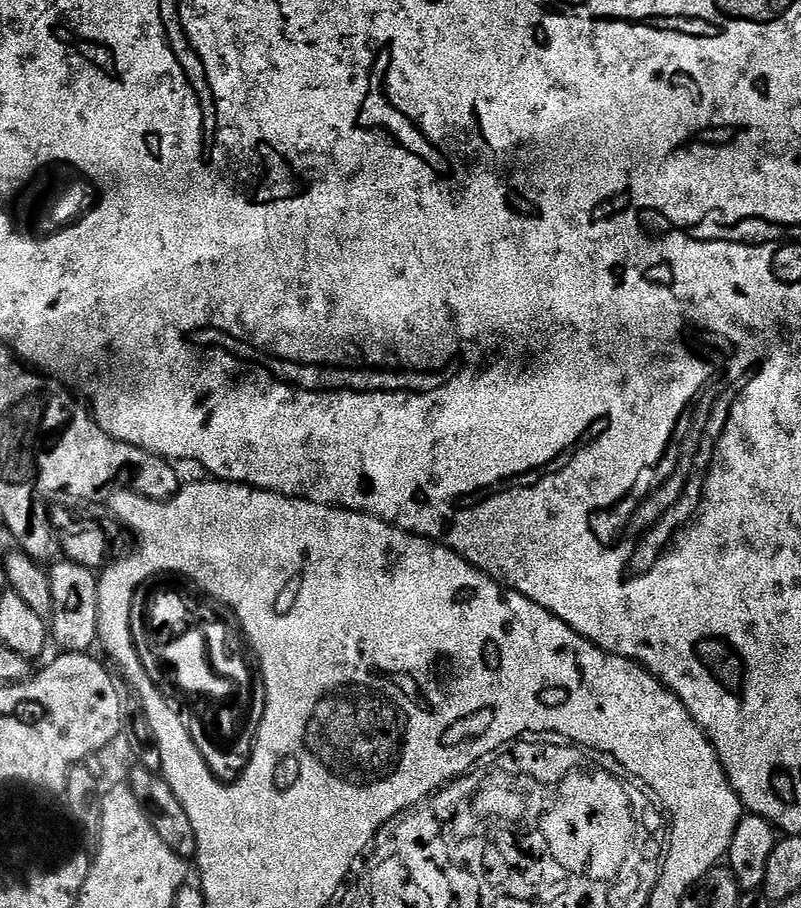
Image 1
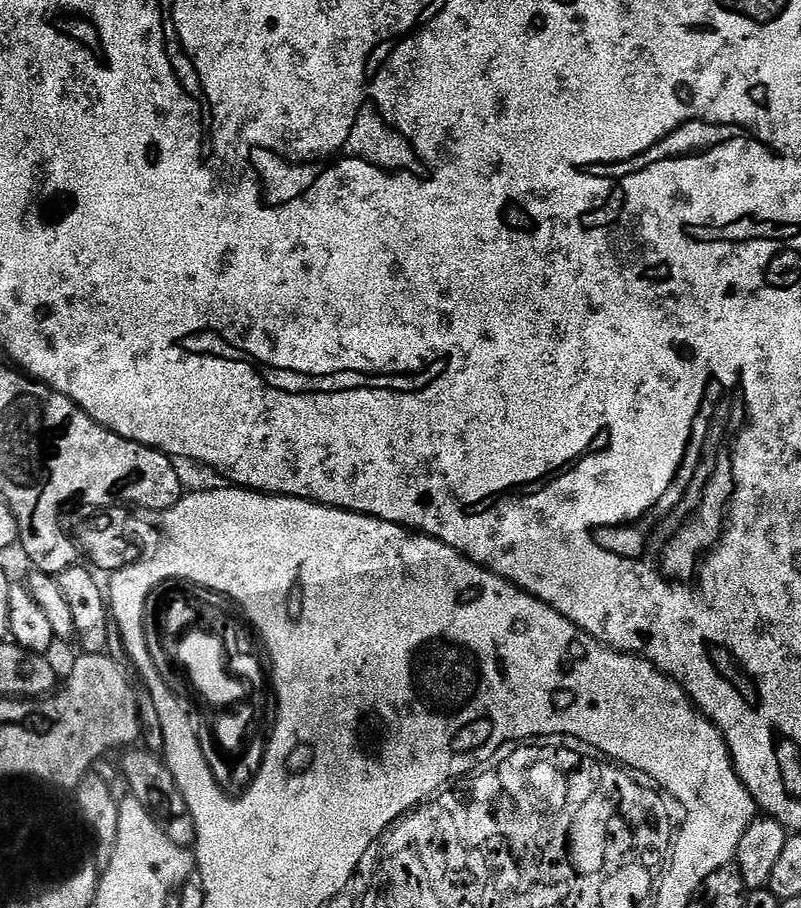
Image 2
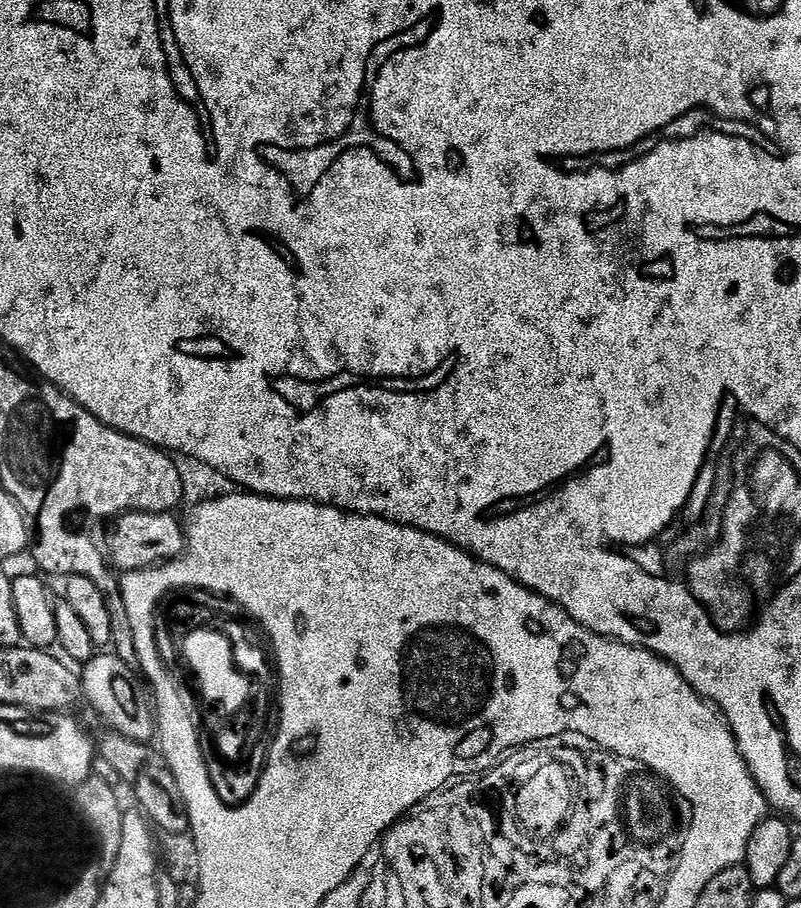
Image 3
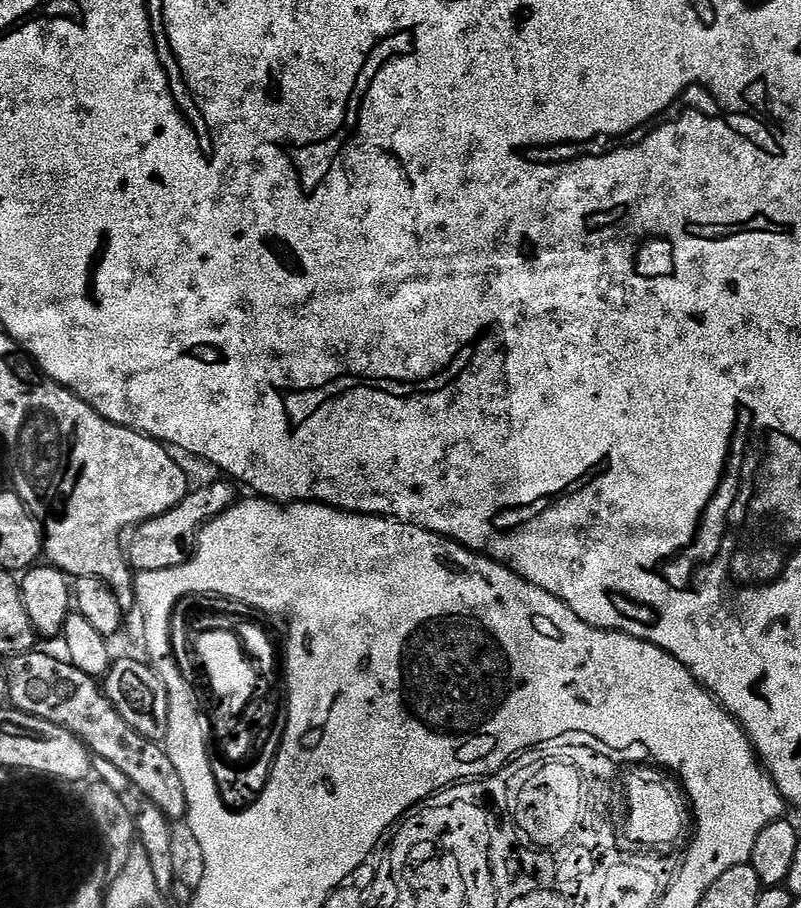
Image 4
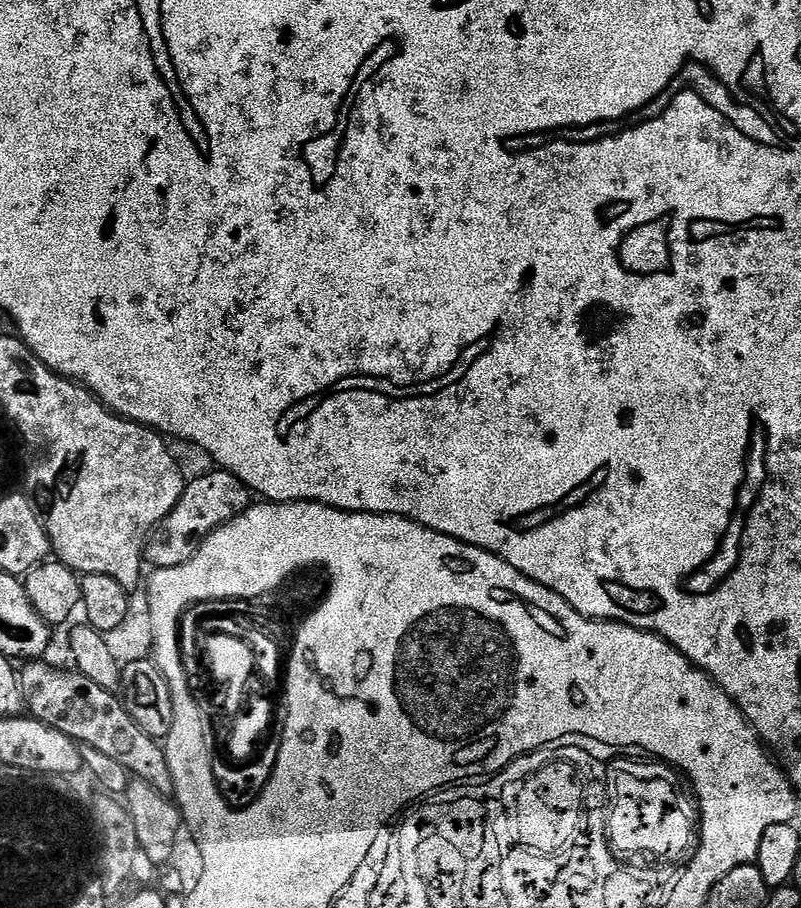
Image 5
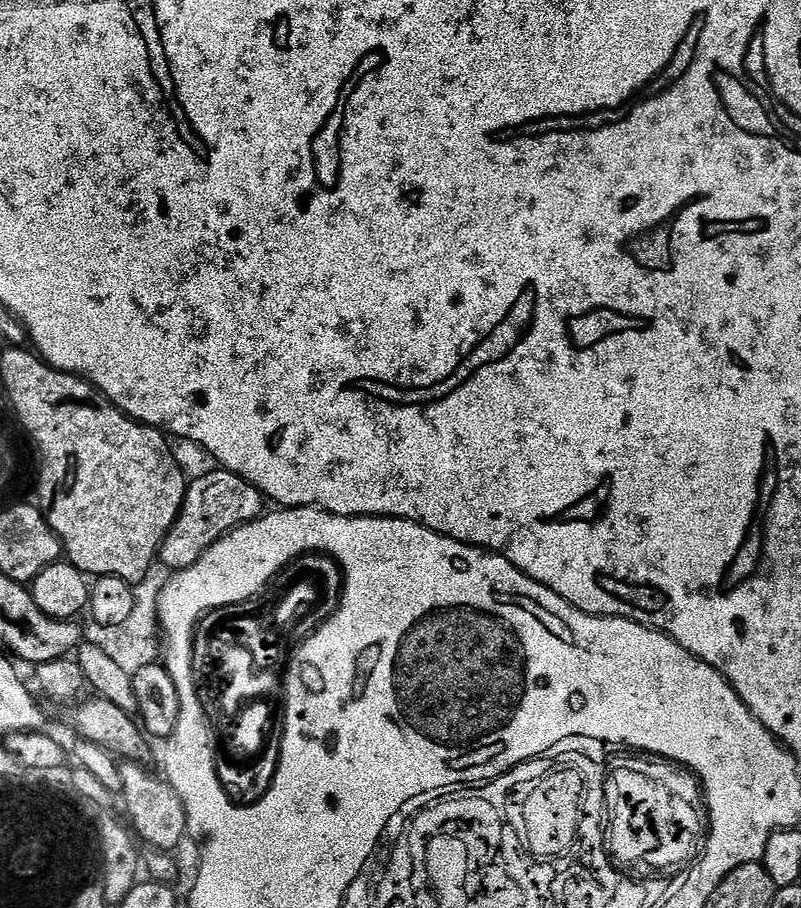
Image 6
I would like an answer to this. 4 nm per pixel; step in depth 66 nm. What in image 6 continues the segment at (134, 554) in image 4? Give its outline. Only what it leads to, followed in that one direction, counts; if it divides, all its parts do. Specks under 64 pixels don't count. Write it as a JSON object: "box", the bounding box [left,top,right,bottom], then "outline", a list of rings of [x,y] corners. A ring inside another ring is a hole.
{"box":[158,470,266,573],"outline":[[[215,470],[197,475],[189,483],[188,493],[184,495],[184,505],[180,507],[180,513],[174,522],[174,526],[168,531],[162,542],[158,557],[159,563],[165,564],[173,573],[194,566],[194,562],[198,562],[202,558],[202,554],[206,554],[206,550],[210,550],[210,546],[214,546],[214,542],[221,540],[227,532],[232,532],[235,528],[250,523],[251,520],[259,520],[265,511],[264,504],[266,505],[266,497],[253,484],[243,480],[236,472]]]}

